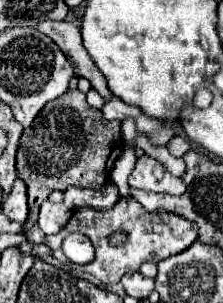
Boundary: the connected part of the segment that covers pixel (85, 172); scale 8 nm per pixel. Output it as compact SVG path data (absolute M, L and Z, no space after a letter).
M78 88L68 90L60 98L48 102L32 126L24 128L18 146L16 170L18 178L22 178L28 186L30 208L30 216L22 232L28 232L36 224L40 204L52 190L66 190L70 186L100 190L108 180L106 174L122 154L122 148L124 142L120 134L120 122L106 120L102 112L88 106L86 94Z

